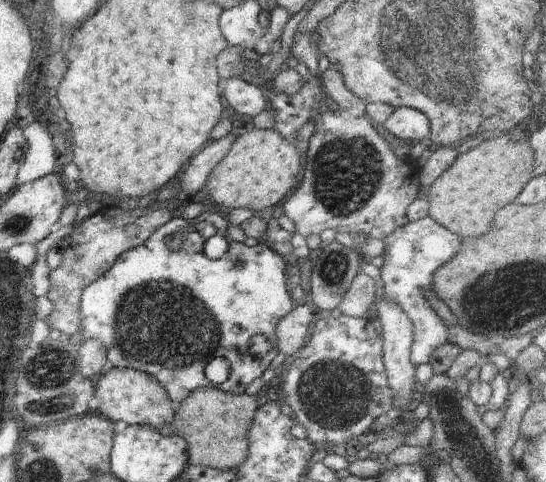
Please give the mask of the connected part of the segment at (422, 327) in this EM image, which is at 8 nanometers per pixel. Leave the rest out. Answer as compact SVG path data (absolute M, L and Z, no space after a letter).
M428 216L415 222L409 221L383 241L385 262L380 270L384 299L396 304L411 321L410 361L413 366L429 364L434 351L448 341L448 327L431 307L425 291L434 292L434 272L457 255L461 250L462 239Z

